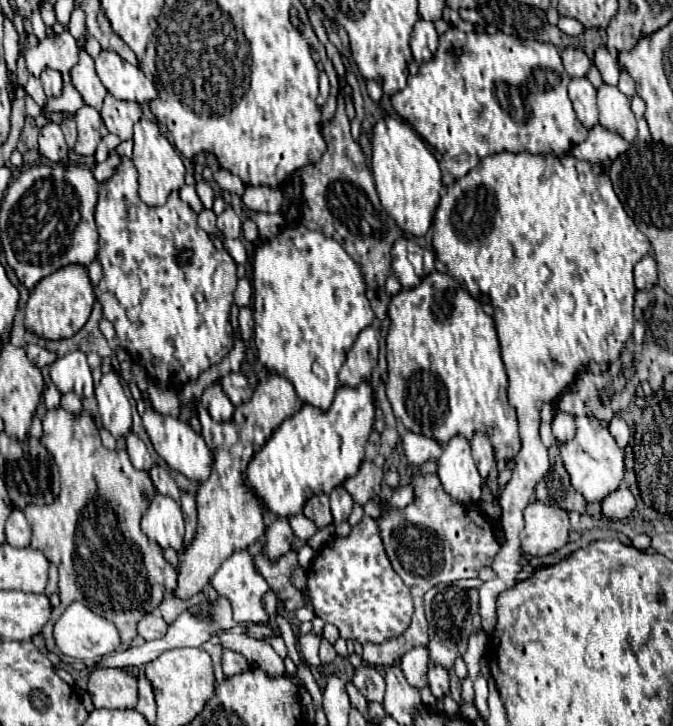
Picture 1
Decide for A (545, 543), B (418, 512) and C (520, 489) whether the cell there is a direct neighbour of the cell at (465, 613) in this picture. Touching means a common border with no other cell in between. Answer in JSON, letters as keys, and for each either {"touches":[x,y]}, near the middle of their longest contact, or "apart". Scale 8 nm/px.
{"A":"apart","B":{"touches":[424,606]},"C":{"touches":[478,596]}}

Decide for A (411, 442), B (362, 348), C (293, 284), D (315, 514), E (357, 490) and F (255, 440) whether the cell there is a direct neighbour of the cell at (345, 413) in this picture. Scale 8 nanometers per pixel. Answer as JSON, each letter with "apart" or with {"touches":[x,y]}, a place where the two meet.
{"A":"apart","B":{"touches":[351,385]},"C":{"touches":[329,405]},"D":{"touches":[312,496]},"E":{"touches":[355,473]},"F":{"touches":[277,428]}}

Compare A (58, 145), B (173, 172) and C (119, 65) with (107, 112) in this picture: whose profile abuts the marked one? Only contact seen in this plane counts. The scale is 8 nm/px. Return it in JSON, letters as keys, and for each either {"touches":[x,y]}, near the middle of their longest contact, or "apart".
{"A":"apart","B":{"touches":[133,127]},"C":{"touches":[125,100]}}

